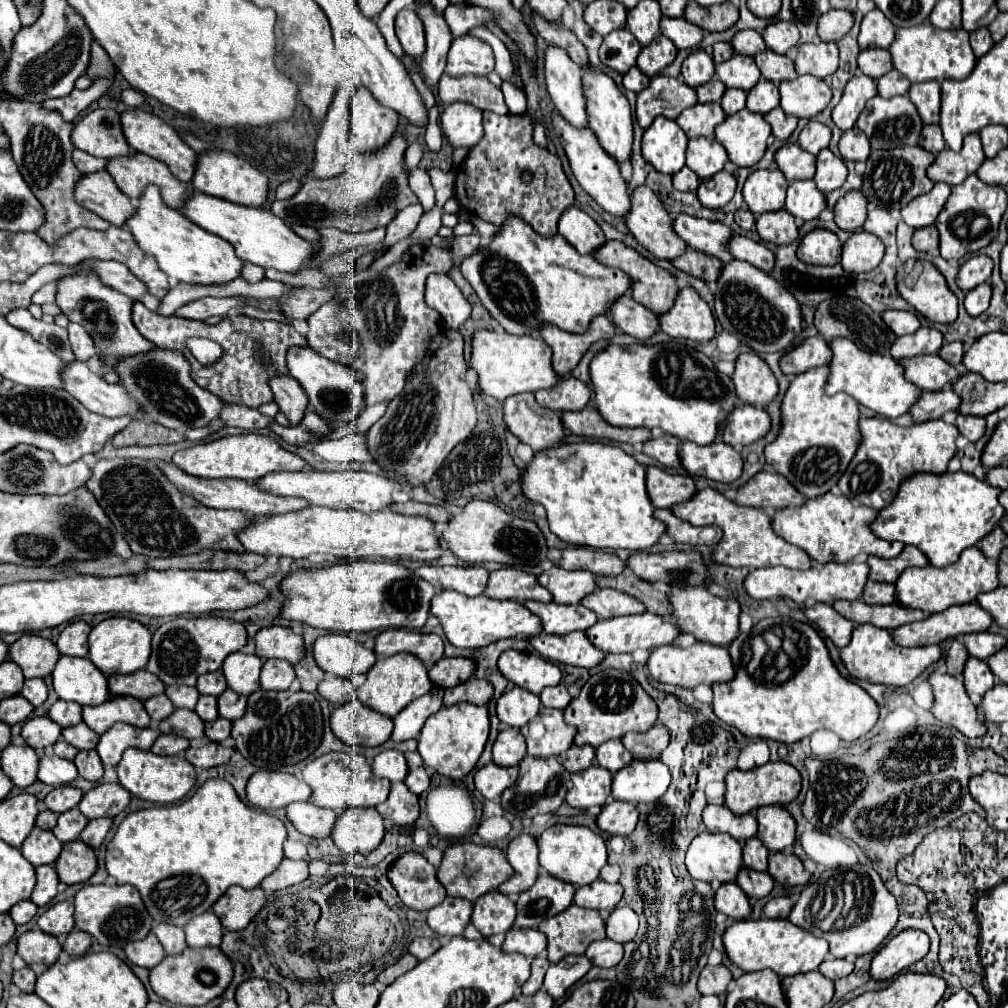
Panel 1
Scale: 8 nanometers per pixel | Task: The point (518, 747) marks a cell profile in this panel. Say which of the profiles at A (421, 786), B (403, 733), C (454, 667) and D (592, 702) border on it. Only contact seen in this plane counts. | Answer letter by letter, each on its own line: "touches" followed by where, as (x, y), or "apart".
A: apart
B: apart
C: apart
D: apart

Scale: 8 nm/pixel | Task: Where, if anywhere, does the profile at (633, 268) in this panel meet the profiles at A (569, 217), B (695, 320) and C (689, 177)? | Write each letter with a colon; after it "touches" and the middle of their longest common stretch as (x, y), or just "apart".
A: touches (599, 248)
B: touches (672, 305)
C: apart

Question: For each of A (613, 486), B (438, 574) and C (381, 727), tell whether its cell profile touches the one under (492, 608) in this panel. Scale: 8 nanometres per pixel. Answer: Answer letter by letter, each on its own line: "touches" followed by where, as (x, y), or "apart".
A: apart
B: touches (462, 593)
C: apart

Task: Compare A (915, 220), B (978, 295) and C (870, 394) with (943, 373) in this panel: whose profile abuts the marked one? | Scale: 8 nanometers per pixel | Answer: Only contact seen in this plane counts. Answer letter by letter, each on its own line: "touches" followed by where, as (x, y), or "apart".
A: apart
B: apart
C: touches (908, 379)

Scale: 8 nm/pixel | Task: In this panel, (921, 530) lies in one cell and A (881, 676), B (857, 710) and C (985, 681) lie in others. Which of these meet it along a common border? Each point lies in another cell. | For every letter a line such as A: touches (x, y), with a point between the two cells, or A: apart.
A: apart
B: apart
C: apart

